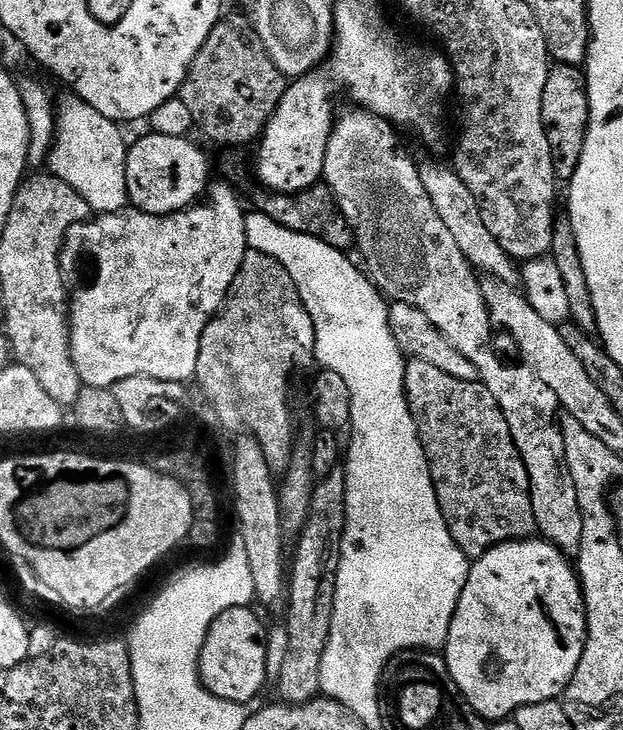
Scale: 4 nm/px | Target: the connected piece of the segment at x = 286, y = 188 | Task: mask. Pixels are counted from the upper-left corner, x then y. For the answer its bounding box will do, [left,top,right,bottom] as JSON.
[256,70,334,192]

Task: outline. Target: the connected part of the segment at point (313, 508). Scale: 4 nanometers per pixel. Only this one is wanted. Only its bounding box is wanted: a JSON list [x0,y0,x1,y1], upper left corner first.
[274,471,348,704]

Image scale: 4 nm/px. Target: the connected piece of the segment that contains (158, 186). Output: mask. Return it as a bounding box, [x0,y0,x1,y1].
[126,132,210,216]

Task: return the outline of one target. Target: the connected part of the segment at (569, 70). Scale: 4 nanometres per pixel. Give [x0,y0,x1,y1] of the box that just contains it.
[542,64,589,182]

